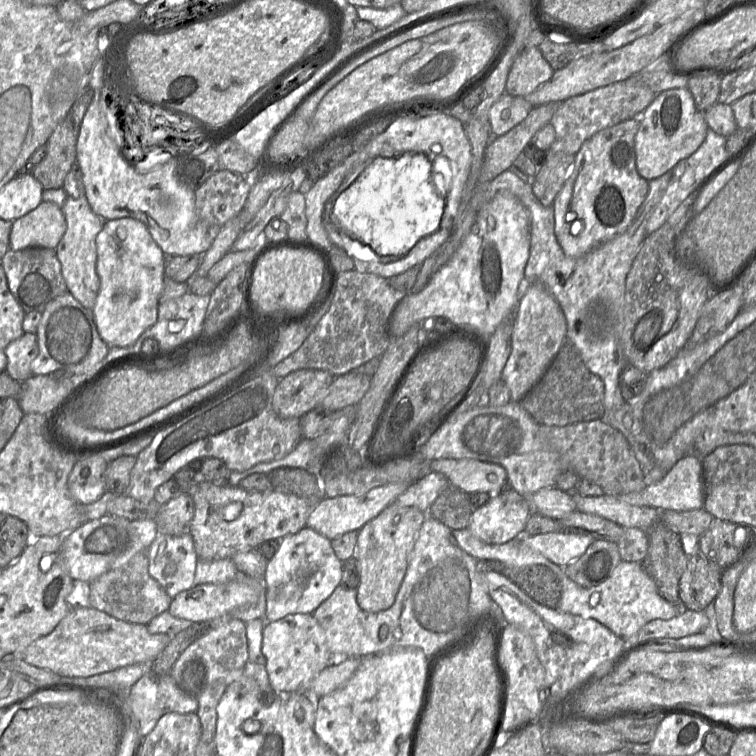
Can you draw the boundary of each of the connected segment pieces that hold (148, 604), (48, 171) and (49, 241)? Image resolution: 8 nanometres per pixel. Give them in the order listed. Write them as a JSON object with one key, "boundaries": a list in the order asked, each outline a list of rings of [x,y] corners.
{"boundaries":[[[[148,550],[135,554],[127,564],[111,569],[89,583],[91,607],[125,622],[147,625],[154,617],[167,612],[171,598],[148,573]]],[[[70,117],[64,119],[45,144],[44,158],[31,171],[44,189],[60,188],[76,163],[77,128]]],[[[42,200],[35,209],[12,221],[9,250],[32,247],[55,249],[65,231],[62,208]]]]}

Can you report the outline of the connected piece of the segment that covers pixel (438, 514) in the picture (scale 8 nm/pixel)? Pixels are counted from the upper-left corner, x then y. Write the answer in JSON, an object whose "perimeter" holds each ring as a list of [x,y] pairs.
{"perimeter":[[[449,484],[440,492],[427,515],[432,515],[454,531],[467,529],[473,513],[470,495]]]}

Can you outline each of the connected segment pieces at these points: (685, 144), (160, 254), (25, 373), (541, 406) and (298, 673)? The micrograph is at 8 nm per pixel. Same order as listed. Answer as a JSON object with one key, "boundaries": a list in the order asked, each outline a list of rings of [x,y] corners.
{"boundaries":[[[[687,87],[669,89],[657,94],[645,108],[639,121],[640,127],[635,136],[636,168],[639,175],[648,181],[662,176],[672,170],[679,161],[693,154],[704,141],[708,130],[704,115],[696,108],[694,98]]],[[[134,218],[104,221],[96,237],[96,272],[100,288],[92,309],[101,339],[108,347],[128,347],[158,319],[158,305],[164,290],[166,255],[147,227]]],[[[25,332],[6,347],[7,366],[5,372],[14,380],[24,382],[32,376],[31,363],[38,353],[36,335]]],[[[566,342],[540,381],[520,401],[539,425],[569,425],[598,420],[605,413],[602,380],[584,364],[577,349]]],[[[290,614],[275,621],[267,621],[263,629],[262,653],[266,658],[269,682],[275,692],[303,691],[308,684],[326,667],[333,664],[323,629],[312,614]]]]}

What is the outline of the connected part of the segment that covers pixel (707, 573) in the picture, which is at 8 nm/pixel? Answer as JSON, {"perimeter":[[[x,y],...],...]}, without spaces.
{"perimeter":[[[700,553],[688,556],[679,581],[679,597],[686,609],[704,611],[720,591],[721,571]]]}

